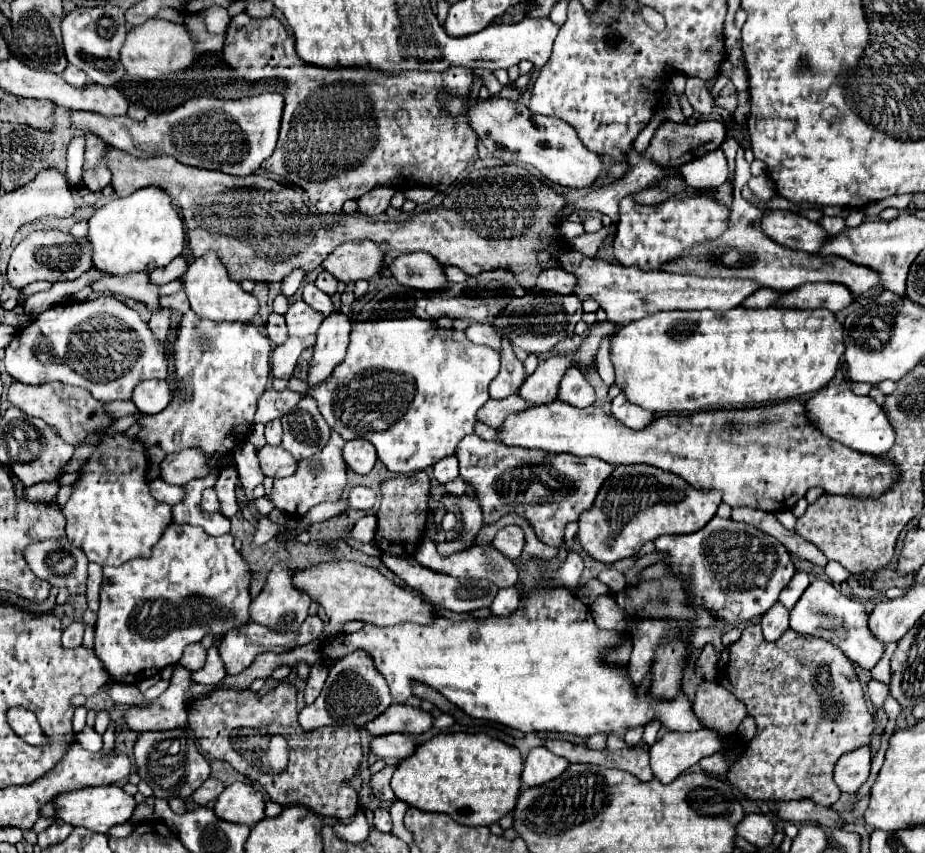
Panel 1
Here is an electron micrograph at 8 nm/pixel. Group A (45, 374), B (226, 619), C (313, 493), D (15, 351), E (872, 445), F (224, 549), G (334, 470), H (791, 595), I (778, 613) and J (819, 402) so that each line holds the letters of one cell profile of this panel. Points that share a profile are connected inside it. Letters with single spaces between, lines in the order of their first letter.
A D
B F
C G
E J
H
I

